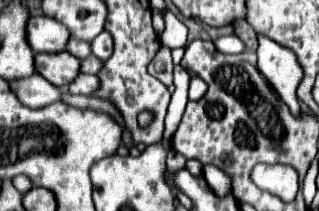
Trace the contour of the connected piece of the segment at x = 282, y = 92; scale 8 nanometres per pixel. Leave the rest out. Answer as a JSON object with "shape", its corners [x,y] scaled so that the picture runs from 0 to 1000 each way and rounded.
{"shape":[[[806,166],[806,194],[812,194],[812,223],[806,223],[812,336],[837,365],[837,384],[868,431],[881,479],[912,517],[912,536],[937,555],[944,507],[925,431],[931,431],[931,403],[944,393],[950,346],[925,280],[925,251],[868,213],[831,166]]]}

